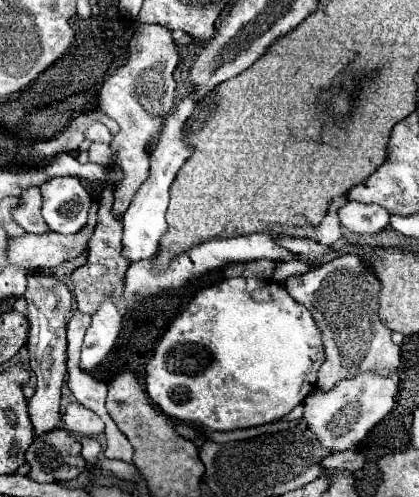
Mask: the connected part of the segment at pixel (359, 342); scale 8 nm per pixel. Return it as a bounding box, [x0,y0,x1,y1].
[286,255,400,389]

